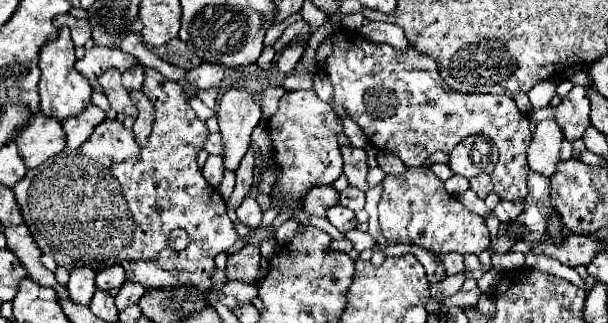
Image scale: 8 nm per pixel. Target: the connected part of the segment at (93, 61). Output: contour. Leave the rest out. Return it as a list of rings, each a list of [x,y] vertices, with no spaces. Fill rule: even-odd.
[[[95,46],[95,48],[87,50],[87,54],[85,54],[81,60],[77,60],[75,68],[89,80],[89,84],[91,84],[93,88],[99,88],[97,78],[99,78],[105,70],[117,68],[117,70],[125,72],[125,70],[137,66],[137,64],[139,64],[139,62],[137,62],[131,54],[127,54],[127,52],[123,52],[123,50],[119,48]]]

